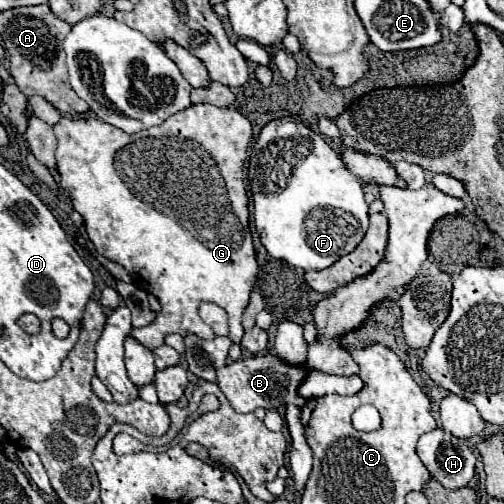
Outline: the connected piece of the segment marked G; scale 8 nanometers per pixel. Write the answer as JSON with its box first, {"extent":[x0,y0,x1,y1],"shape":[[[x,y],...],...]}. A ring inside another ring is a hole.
{"extent":[53,104,259,350],"shape":[[[193,104],[169,116],[163,124],[135,134],[125,134],[95,116],[65,116],[53,130],[59,142],[59,184],[69,192],[73,208],[83,216],[87,236],[97,254],[121,264],[131,274],[133,284],[161,302],[161,312],[157,312],[155,320],[145,328],[133,330],[131,336],[149,350],[163,346],[167,334],[195,334],[203,340],[211,340],[215,334],[209,330],[209,324],[199,318],[199,304],[213,302],[227,310],[229,338],[239,344],[243,336],[241,314],[249,302],[259,272],[249,232],[247,192],[243,182],[243,164],[253,140],[251,122],[231,108]]]}

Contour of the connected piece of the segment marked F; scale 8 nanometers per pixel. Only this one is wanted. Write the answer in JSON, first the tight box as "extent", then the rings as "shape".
{"extent":[249,118,369,270],"shape":[[[291,118],[269,122],[251,150],[249,180],[255,204],[255,230],[261,244],[275,260],[283,260],[301,270],[325,270],[341,256],[353,252],[369,226],[369,208],[363,198],[363,186],[349,176],[341,156],[315,132]]]}

